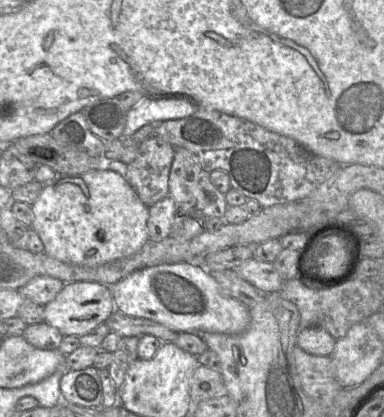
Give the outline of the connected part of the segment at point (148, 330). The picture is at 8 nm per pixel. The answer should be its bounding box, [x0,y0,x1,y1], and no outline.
[105,311,179,342]

